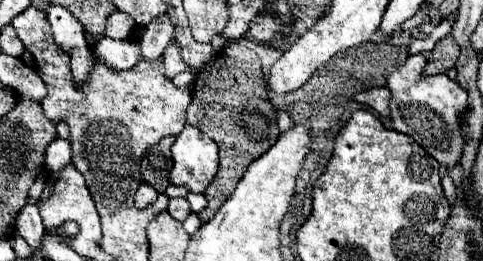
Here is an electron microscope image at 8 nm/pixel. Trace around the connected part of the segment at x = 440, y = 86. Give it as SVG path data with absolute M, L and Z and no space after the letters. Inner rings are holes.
M411 56L399 70L389 76L387 82L391 90L391 122L395 130L411 136L439 164L453 168L461 162L465 146L463 114L467 112L467 92L447 74L421 76L425 64L427 62L423 56Z

